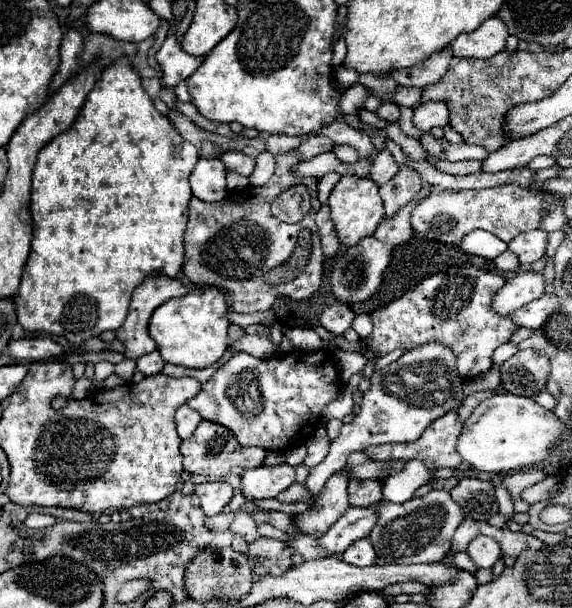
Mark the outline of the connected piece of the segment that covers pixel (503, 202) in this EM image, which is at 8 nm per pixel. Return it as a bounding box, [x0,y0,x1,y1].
[412,185,548,245]

